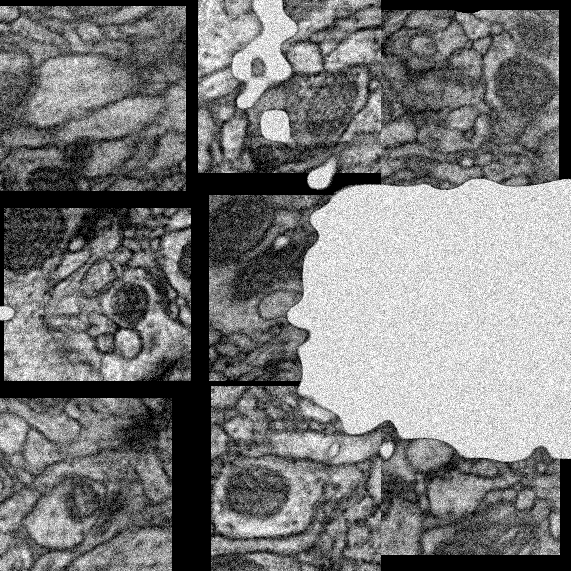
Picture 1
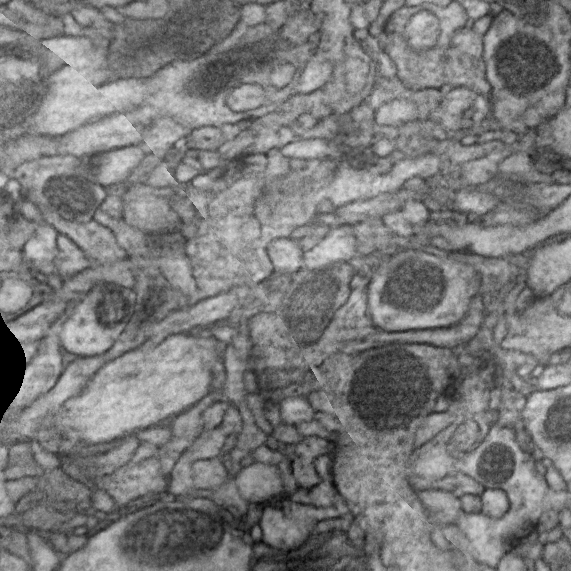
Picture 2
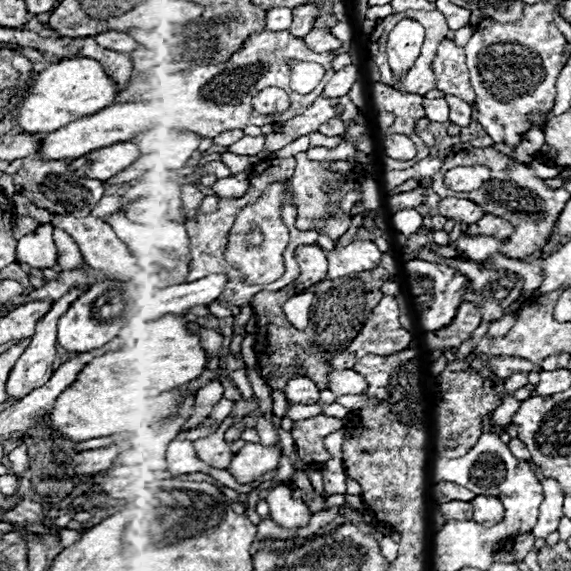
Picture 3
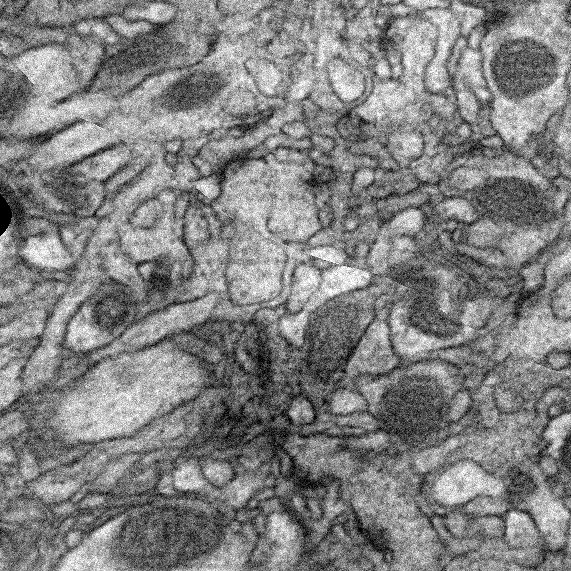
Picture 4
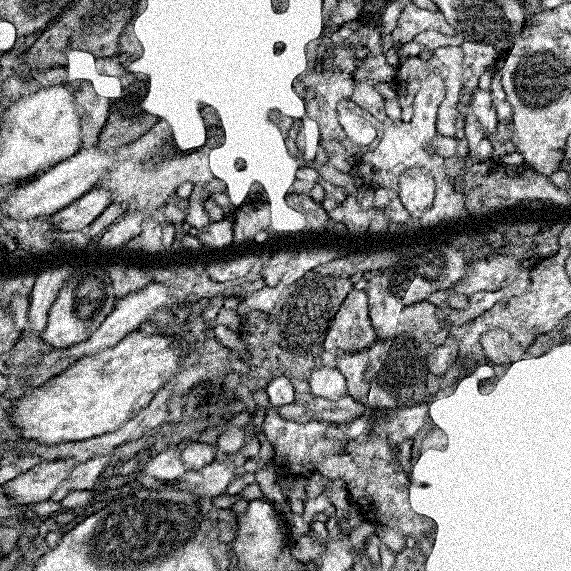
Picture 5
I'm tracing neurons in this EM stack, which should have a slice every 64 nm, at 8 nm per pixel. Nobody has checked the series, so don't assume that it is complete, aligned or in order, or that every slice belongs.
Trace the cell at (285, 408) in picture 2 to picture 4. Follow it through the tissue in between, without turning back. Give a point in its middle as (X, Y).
(300, 412)

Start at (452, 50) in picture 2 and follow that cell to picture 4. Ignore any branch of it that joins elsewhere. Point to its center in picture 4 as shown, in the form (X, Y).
(470, 70)

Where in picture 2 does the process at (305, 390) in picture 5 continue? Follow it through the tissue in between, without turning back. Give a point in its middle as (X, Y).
(310, 298)

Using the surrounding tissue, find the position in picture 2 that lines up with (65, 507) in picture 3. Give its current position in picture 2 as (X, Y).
(70, 512)

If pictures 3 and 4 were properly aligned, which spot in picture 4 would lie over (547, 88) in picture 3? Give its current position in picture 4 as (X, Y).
(557, 86)

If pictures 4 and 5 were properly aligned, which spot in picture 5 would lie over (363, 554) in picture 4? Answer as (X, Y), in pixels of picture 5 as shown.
(354, 527)

